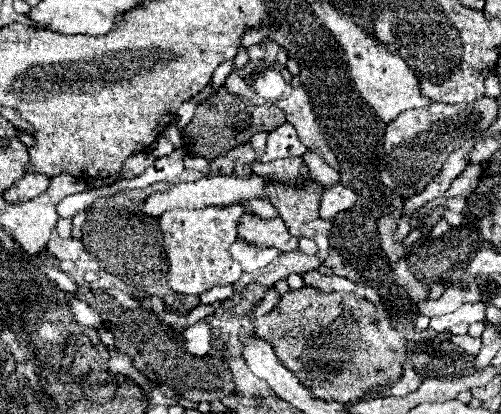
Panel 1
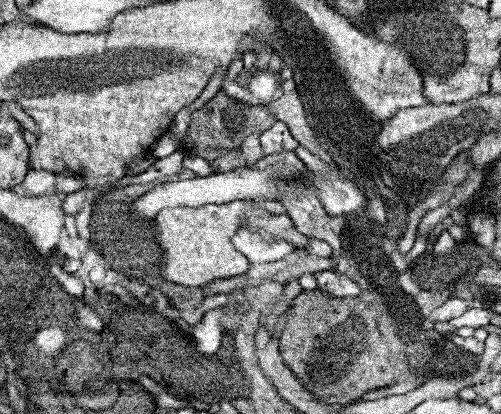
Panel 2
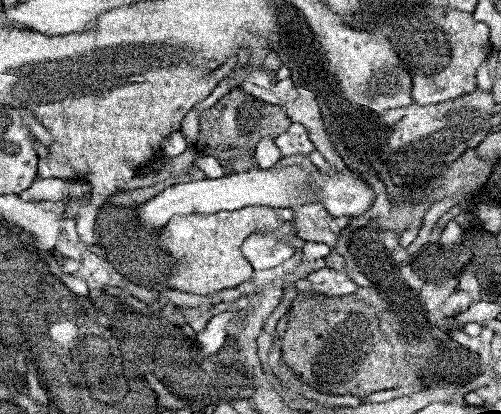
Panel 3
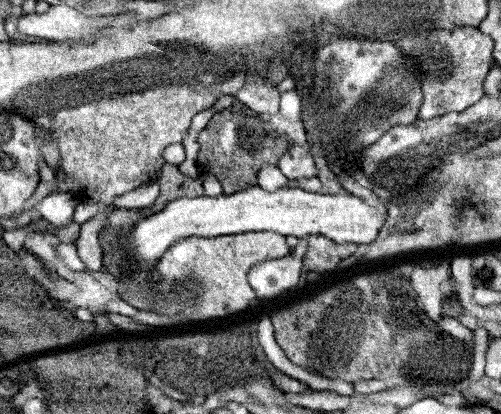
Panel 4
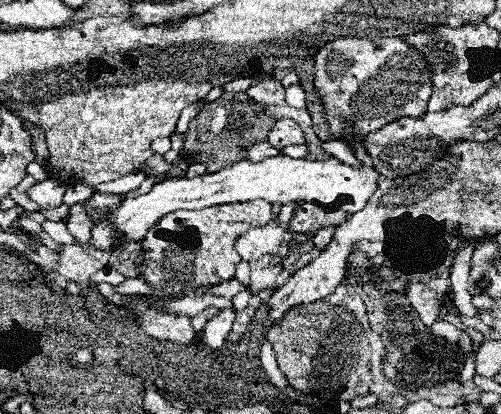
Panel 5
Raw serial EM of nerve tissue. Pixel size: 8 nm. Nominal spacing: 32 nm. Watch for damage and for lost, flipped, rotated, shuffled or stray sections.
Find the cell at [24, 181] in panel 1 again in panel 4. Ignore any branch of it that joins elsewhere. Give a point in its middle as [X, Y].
[58, 209]

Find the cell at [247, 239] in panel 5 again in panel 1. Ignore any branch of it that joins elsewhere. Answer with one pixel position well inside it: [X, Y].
[250, 259]

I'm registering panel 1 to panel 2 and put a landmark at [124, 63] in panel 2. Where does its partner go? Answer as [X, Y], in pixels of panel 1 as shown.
[124, 62]

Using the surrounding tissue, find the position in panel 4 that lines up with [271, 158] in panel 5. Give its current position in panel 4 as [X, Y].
[283, 187]

